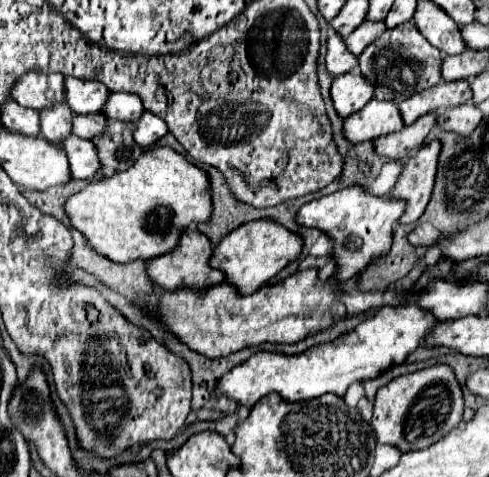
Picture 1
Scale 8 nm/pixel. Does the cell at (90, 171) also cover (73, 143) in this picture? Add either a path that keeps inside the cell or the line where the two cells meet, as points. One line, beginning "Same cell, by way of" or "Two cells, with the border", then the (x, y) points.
Same cell, by way of (88, 170), (72, 155)

